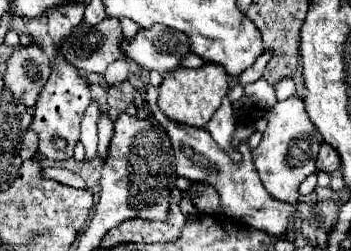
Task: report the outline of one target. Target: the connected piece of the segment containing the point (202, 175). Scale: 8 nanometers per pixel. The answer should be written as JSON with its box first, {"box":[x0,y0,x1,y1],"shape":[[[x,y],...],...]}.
{"box":[146,85,326,235],"shape":[[[146,85],[148,91],[148,103],[152,107],[152,115],[166,127],[168,137],[172,139],[172,147],[174,147],[174,155],[176,155],[176,175],[190,179],[190,181],[206,181],[212,187],[218,187],[220,193],[220,213],[236,223],[244,223],[248,227],[266,231],[270,235],[286,235],[288,225],[296,223],[296,217],[300,217],[304,223],[310,225],[326,225],[324,217],[320,217],[318,213],[314,213],[314,207],[308,203],[284,203],[284,201],[276,201],[272,199],[266,189],[262,187],[258,173],[254,171],[254,163],[252,163],[251,150],[248,141],[241,142],[238,151],[242,154],[242,163],[232,163],[232,159],[216,145],[216,141],[210,137],[210,133],[206,129],[194,129],[194,127],[186,127],[186,125],[178,125],[178,123],[170,123],[156,107],[156,99],[158,99],[158,87],[154,85]]]}

